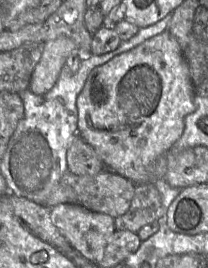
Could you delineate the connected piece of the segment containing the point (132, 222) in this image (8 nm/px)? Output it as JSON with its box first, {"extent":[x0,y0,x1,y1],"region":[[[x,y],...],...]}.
{"extent":[114,183,166,233],"region":[[[154,183],[136,184],[129,209],[114,220],[115,230],[138,233],[147,224],[163,221],[166,211]]]}

